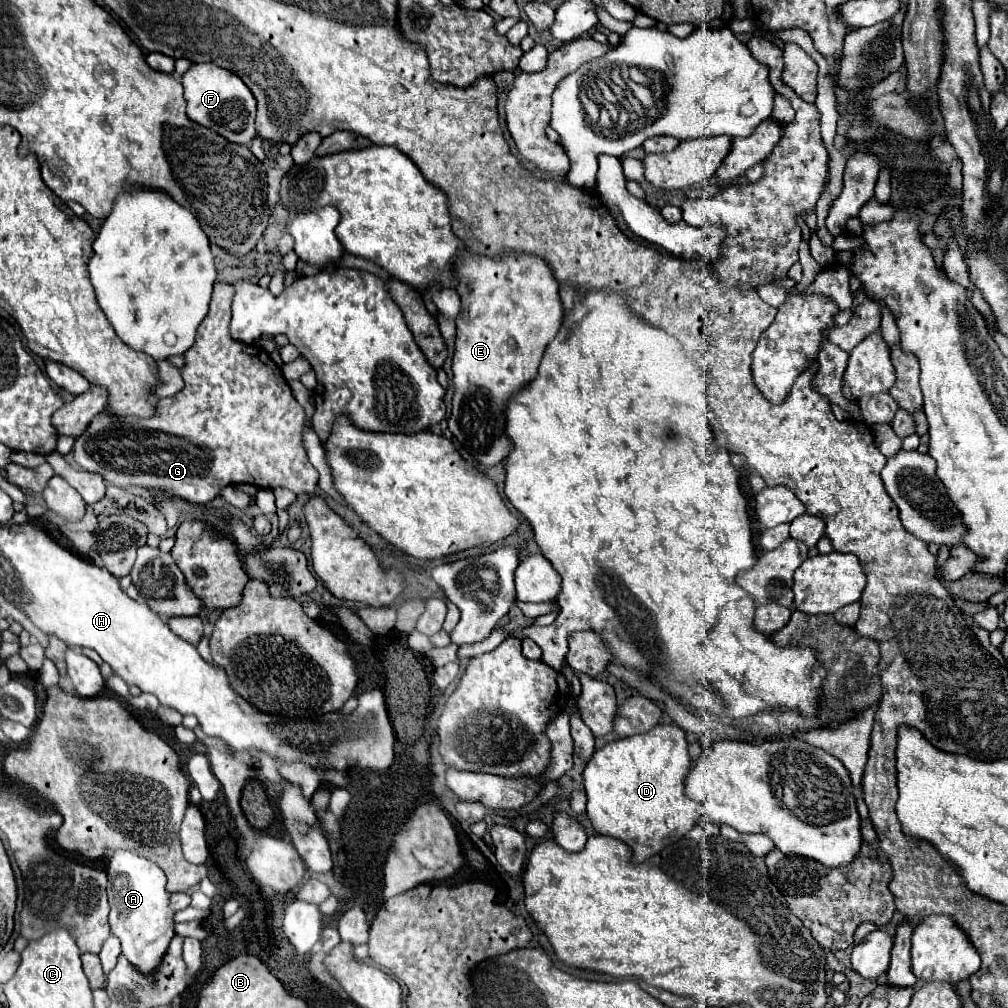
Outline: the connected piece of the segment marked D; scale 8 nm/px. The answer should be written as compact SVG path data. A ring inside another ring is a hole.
M658 724L646 734L618 738L596 750L584 768L584 788L588 796L586 814L598 834L618 838L634 850L634 862L644 862L656 856L664 846L684 838L684 834L706 814L700 802L686 796L686 776L694 768L694 758L688 752L686 734L676 724Z

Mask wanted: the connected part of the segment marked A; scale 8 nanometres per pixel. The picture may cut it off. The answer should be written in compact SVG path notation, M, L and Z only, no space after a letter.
M116 850L108 858L108 902L110 902L110 928L122 942L122 954L144 974L150 974L164 956L172 936L174 936L174 910L170 904L170 894L166 892L166 876L158 864L150 862L128 850Z

